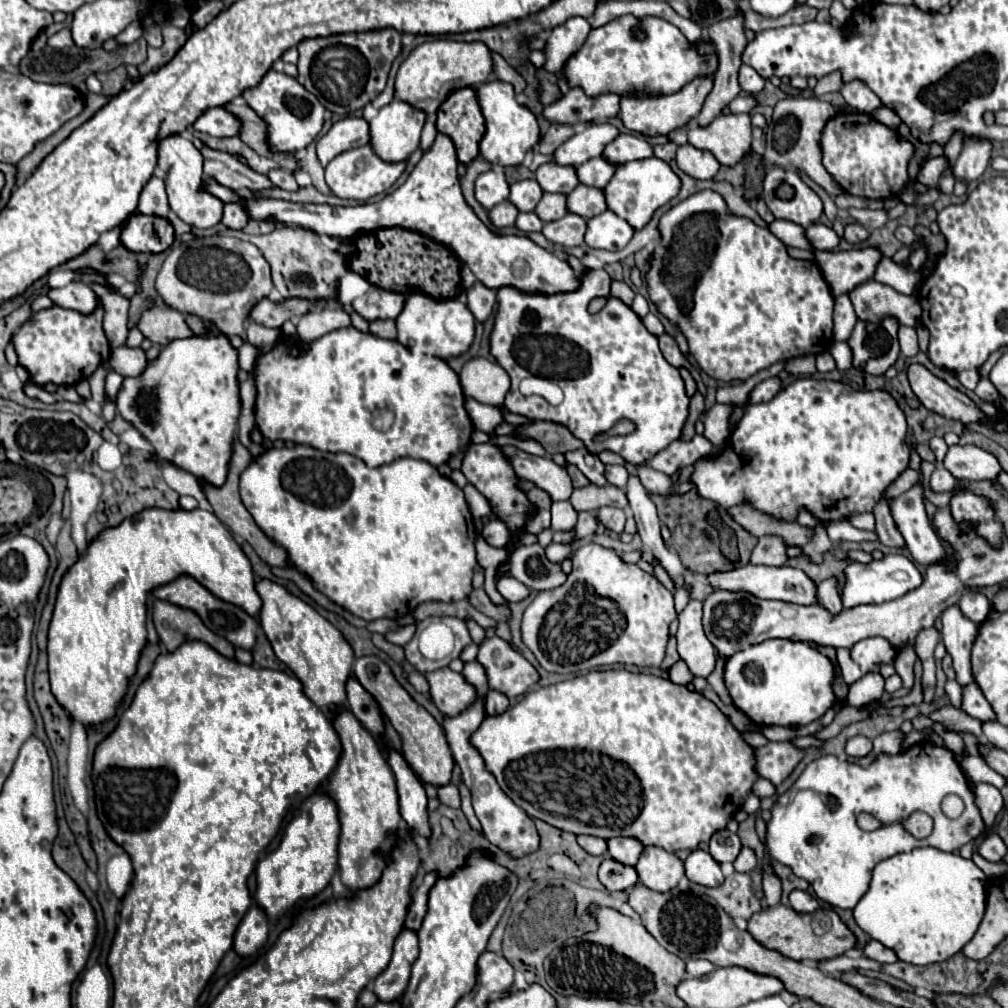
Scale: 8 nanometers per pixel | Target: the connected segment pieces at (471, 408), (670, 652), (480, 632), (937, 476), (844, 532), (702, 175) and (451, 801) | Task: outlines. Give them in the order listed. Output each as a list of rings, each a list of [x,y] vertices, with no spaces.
[[[466,398],[464,408],[466,408],[466,412],[468,412],[468,416],[470,416],[470,420],[472,420],[476,430],[492,432],[502,422],[502,412],[496,406],[480,404],[478,400]]]
[[[670,638],[668,640],[668,648],[666,648],[666,658],[664,658],[664,662],[662,662],[662,670],[670,670],[676,662],[680,660],[680,656],[678,656],[678,652],[676,652],[676,638]]]
[[[466,618],[466,624],[468,624],[468,630],[470,630],[472,642],[480,644],[480,642],[484,640],[484,636],[486,636],[486,630],[484,630],[476,620],[472,620],[472,618]]]
[[[938,464],[936,470],[934,470],[934,474],[932,474],[930,484],[932,484],[932,490],[946,492],[946,490],[952,490],[956,486],[956,478],[942,464]]]
[[[834,520],[832,524],[828,524],[828,536],[832,542],[840,542],[840,540],[850,540],[850,542],[876,542],[878,534],[876,532],[868,532],[868,530],[858,530],[852,528],[848,524],[848,520]]]
[[[692,144],[678,146],[676,162],[684,174],[698,178],[698,180],[714,178],[718,168],[720,168],[718,160],[710,152],[700,152],[698,148],[692,148]]]
[[[454,784],[438,788],[438,798],[440,798],[442,804],[446,804],[450,808],[460,808],[460,792]]]

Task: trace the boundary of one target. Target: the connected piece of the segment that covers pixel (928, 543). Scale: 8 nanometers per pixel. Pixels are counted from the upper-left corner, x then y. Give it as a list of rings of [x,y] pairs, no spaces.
[[[914,486],[912,490],[894,498],[890,512],[896,528],[906,542],[906,548],[916,562],[928,566],[932,564],[932,560],[940,560],[940,556],[944,556],[944,548],[936,532],[932,532],[928,514],[924,510],[922,486]]]

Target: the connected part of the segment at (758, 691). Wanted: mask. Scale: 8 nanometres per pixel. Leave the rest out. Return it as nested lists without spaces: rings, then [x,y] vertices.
[[[766,640],[764,644],[746,648],[730,656],[724,670],[724,682],[734,706],[758,726],[804,726],[818,720],[836,702],[832,680],[832,662],[810,644],[792,640]]]

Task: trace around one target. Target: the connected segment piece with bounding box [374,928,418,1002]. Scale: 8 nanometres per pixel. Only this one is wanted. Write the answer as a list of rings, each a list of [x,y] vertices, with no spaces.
[[[402,930],[394,942],[392,950],[392,960],[380,976],[374,980],[374,994],[378,996],[380,1002],[396,1002],[402,998],[412,964],[418,958],[418,936],[412,930]]]

